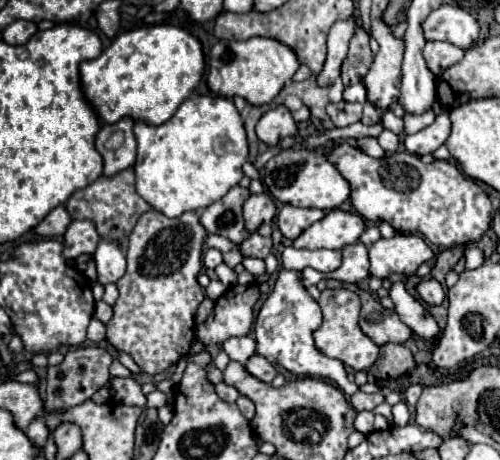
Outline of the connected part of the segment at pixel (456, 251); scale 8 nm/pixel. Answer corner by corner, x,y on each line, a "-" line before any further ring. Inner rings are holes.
453,246
453,248
449,248
449,250
443,250
443,252
437,256
435,266
433,266
431,272
429,272
429,278
435,278
435,280
439,280
441,284
445,284
445,274
463,258
463,250
465,250
465,246

